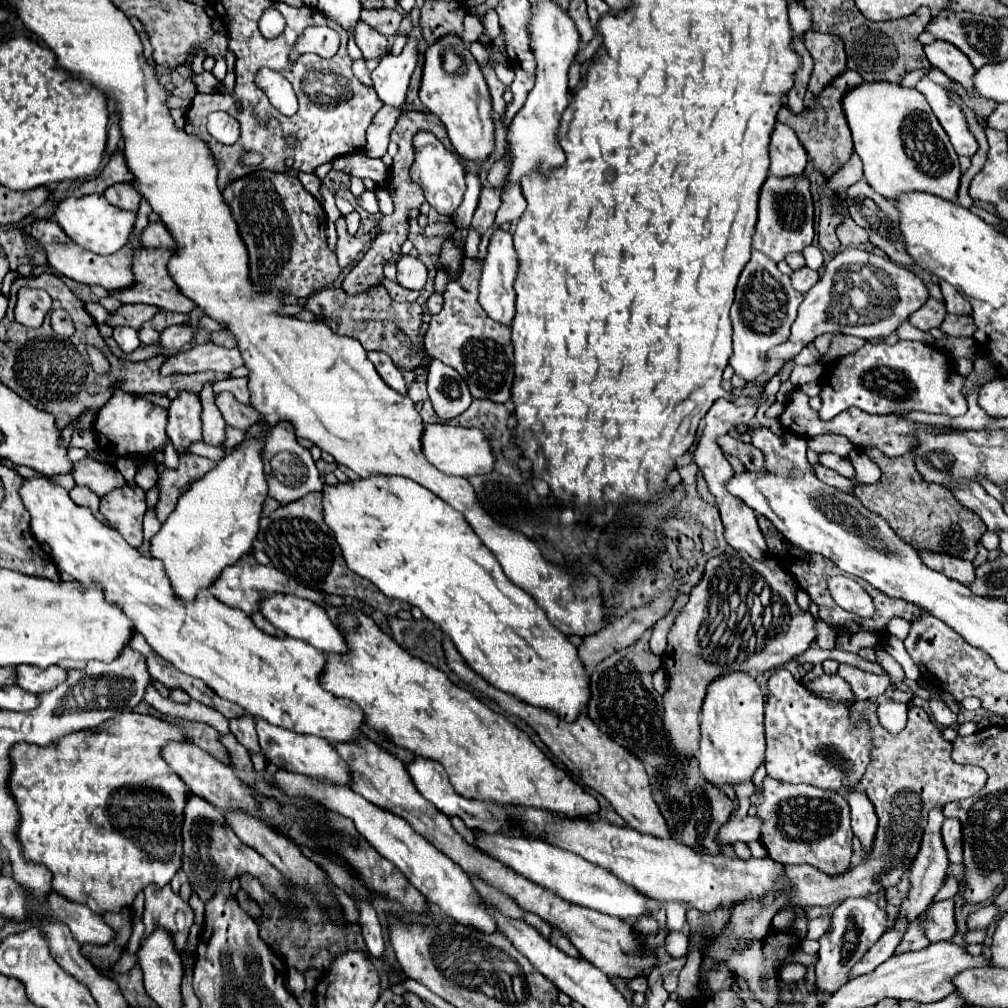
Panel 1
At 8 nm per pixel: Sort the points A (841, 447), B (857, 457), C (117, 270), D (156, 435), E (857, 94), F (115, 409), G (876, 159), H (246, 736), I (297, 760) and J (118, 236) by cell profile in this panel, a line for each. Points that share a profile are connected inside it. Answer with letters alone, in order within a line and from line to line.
A
B
C
D F
E G
H
I
J

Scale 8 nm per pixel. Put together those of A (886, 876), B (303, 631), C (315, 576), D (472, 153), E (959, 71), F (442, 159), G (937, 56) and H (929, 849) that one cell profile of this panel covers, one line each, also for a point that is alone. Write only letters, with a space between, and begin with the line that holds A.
A
B
C
D
E G
F
H

